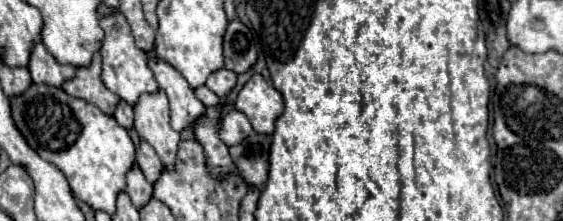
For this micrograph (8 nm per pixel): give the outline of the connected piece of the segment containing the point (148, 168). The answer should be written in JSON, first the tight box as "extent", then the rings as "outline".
{"extent":[136,138,162,182],"outline":[[[140,138],[140,144],[136,146],[136,162],[142,168],[142,172],[144,172],[148,182],[154,182],[160,176],[160,172],[162,172],[162,162],[160,162],[158,154],[142,138]]]}

